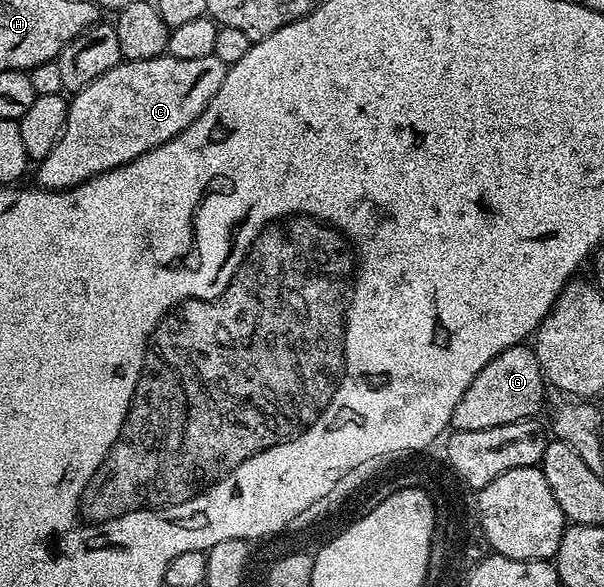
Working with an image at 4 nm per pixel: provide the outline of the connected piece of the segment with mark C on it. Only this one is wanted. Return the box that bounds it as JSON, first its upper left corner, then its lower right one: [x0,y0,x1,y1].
[38,53,228,191]

